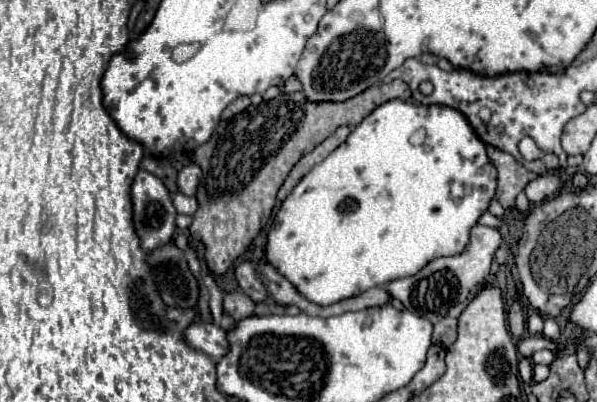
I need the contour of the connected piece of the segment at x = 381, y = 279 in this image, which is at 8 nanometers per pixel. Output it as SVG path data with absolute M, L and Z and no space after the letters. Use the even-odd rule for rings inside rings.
M389 100L389 102L381 104L379 108L375 108L349 134L349 138L337 150L333 150L321 164L313 166L311 172L307 176L303 176L301 182L293 188L293 192L285 198L285 202L281 204L271 228L269 228L265 256L267 256L267 262L281 276L285 276L289 282L293 282L293 286L299 290L299 294L303 294L305 298L309 298L311 302L315 302L319 306L329 306L333 302L349 298L367 288L387 284L389 280L413 276L433 258L453 256L453 254L463 252L463 248L467 246L467 240L469 240L469 230L477 224L479 216L487 210L489 200L495 194L495 186L497 186L497 172L485 154L485 144L477 138L477 134L473 132L473 128L469 126L469 122L465 120L465 116L461 112L447 108L447 106L421 106L421 104L403 102L403 100ZM421 128L425 130L425 140L423 140L423 144L413 146L409 142L409 138L413 136L415 130L421 130Z

